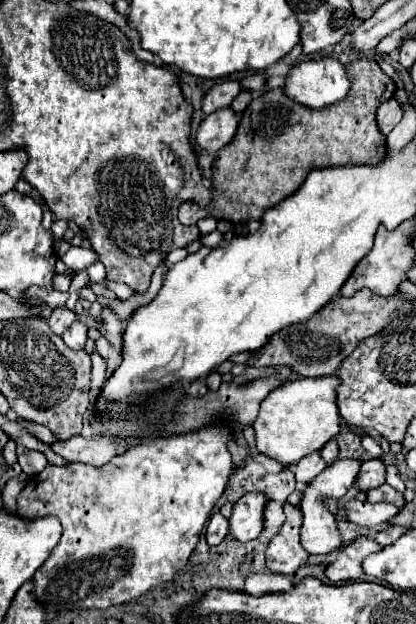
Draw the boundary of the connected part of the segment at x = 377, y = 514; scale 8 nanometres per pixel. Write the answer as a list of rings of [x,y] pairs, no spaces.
[[[349,500],[345,514],[347,520],[357,524],[357,526],[377,526],[389,522],[395,514],[399,512],[397,506],[379,502],[379,504],[369,504],[369,502],[359,502],[359,500]]]

